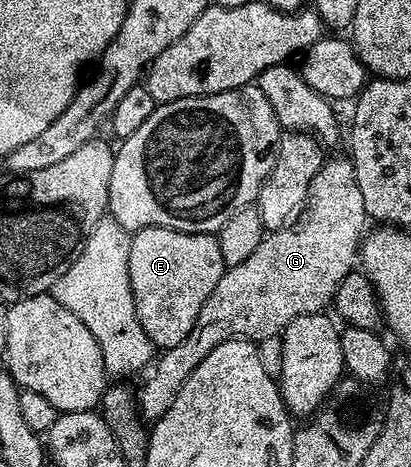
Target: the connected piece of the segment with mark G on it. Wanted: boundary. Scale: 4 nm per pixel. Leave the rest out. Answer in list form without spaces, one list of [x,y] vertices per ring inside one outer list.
[[[349,158],[327,159],[316,178],[312,178],[312,186],[308,186],[308,198],[297,220],[279,232],[267,232],[245,262],[229,265],[220,282],[216,282],[216,290],[208,294],[208,302],[204,302],[196,326],[192,326],[181,342],[165,349],[153,361],[150,377],[136,392],[142,420],[160,419],[168,406],[172,406],[188,374],[192,374],[216,346],[239,338],[255,342],[263,342],[269,336],[278,338],[292,318],[322,312],[325,304],[327,307],[333,301],[340,282],[355,271],[366,224],[364,197],[360,195],[360,186],[356,186],[353,162]]]

